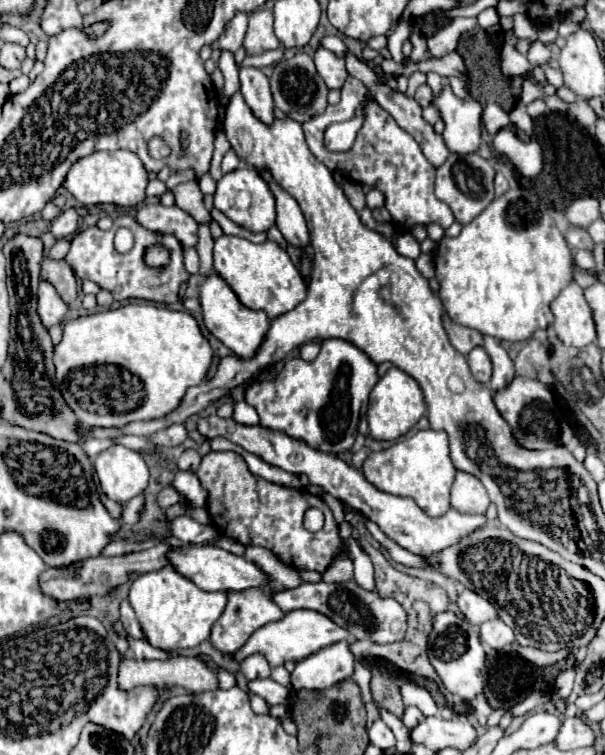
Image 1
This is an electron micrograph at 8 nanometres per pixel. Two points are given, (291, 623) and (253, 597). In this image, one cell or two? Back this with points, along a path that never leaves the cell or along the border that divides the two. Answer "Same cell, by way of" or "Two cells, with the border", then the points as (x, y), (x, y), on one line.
Two cells, with the border (233, 656), (248, 642), (250, 636), (258, 628), (261, 628), (264, 624), (281, 620), (285, 613)

